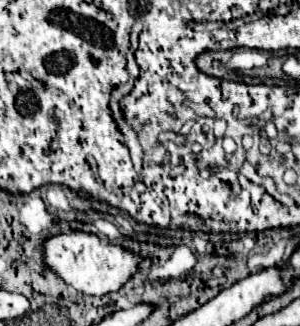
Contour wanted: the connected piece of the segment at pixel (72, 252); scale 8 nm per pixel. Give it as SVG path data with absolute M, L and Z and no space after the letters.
M73 231L45 241L45 263L73 289L89 295L105 295L117 291L135 273L139 257L115 245L101 245L97 235Z

